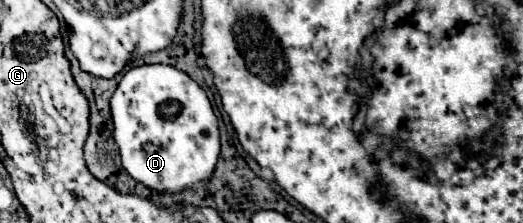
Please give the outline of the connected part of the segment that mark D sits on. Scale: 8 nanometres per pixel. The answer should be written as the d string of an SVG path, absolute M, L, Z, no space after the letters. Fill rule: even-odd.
M143 64L121 78L113 98L113 138L127 174L149 190L175 194L213 176L219 158L219 128L203 88L165 64Z

